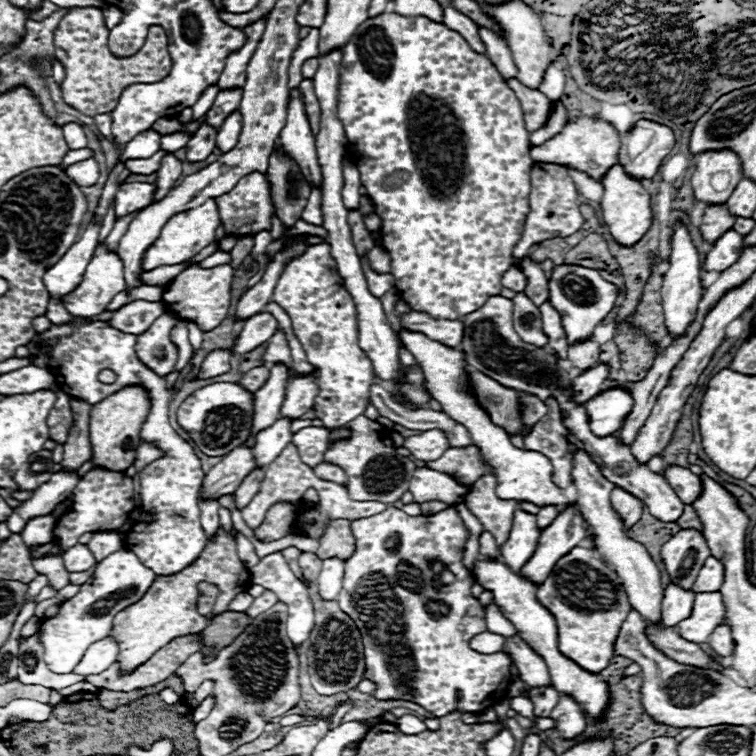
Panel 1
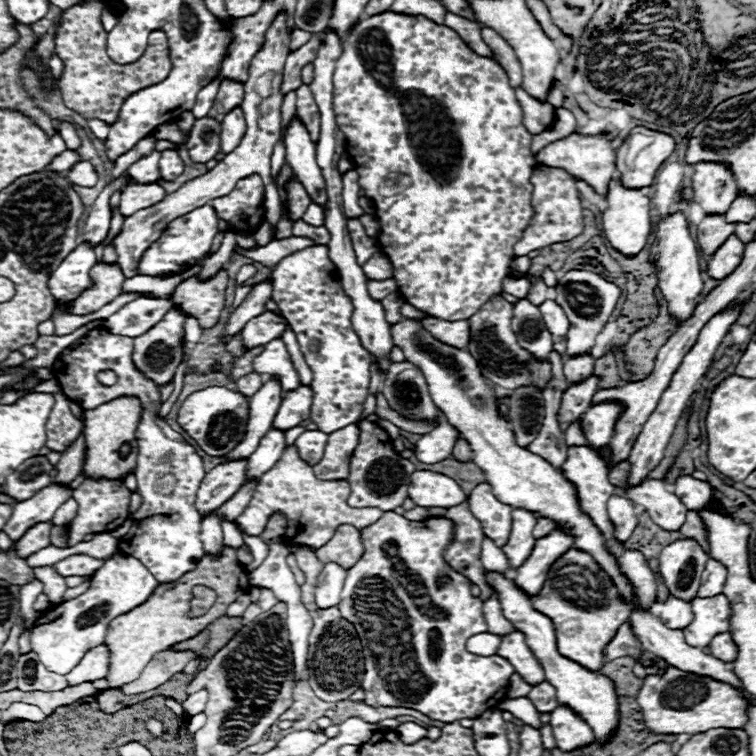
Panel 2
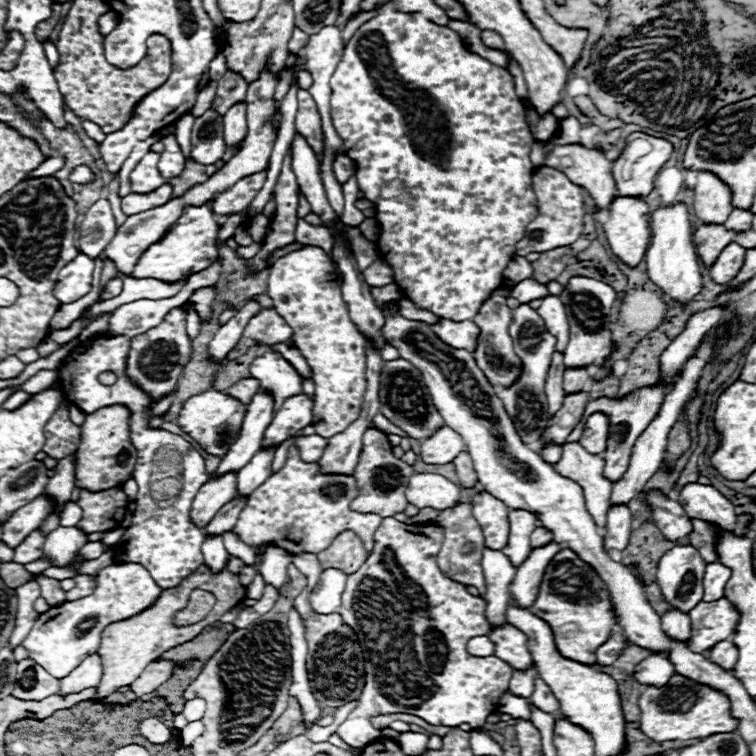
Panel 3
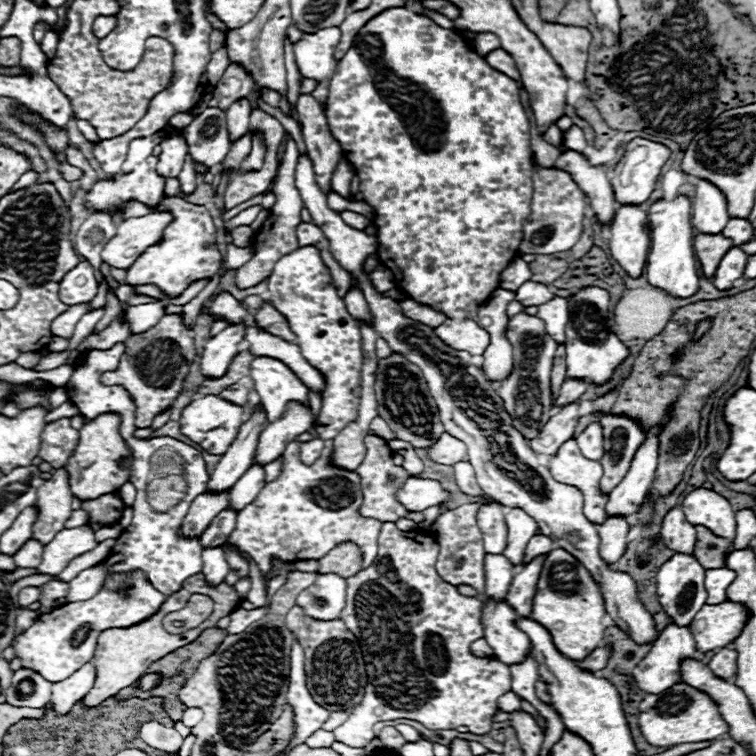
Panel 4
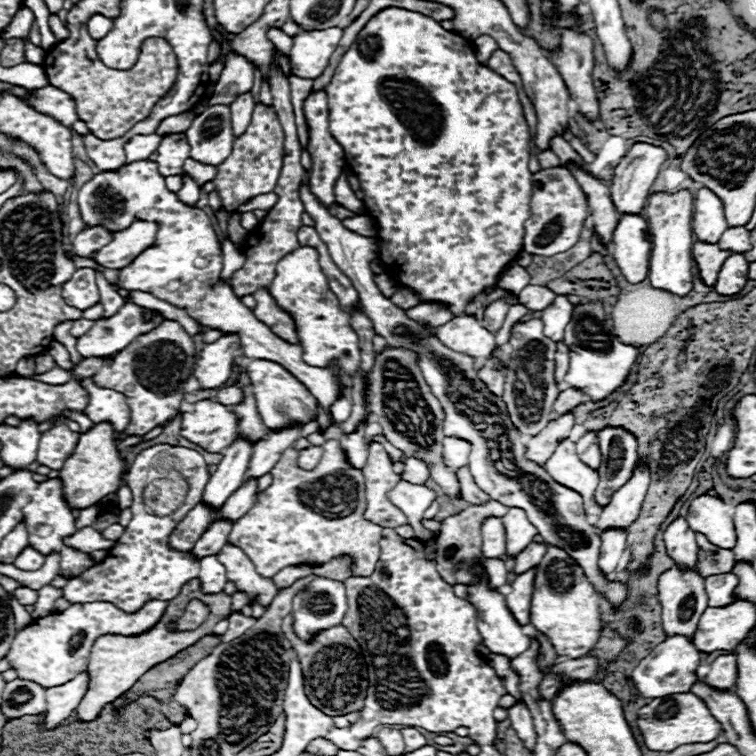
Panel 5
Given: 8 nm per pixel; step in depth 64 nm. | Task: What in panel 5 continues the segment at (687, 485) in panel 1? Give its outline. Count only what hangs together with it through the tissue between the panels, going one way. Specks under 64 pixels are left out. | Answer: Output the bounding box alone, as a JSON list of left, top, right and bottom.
[686,494,736,548]

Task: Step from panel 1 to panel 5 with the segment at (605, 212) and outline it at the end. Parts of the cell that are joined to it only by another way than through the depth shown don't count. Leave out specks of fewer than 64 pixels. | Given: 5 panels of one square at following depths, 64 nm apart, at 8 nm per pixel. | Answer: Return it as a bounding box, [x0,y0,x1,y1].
[612,214,650,284]

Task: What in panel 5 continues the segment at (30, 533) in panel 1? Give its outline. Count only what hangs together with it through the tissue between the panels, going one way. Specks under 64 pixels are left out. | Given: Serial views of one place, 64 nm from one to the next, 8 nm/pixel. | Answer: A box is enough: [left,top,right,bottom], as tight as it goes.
[14,546,44,570]

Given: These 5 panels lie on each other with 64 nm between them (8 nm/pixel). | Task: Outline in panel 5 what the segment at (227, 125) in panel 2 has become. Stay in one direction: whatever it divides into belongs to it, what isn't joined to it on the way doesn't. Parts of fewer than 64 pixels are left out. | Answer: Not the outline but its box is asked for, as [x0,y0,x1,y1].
[230,94,256,138]

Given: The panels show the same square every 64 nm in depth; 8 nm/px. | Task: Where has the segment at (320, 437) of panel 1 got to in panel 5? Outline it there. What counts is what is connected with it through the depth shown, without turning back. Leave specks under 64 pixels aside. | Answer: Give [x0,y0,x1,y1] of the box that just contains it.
[298,446,322,470]

